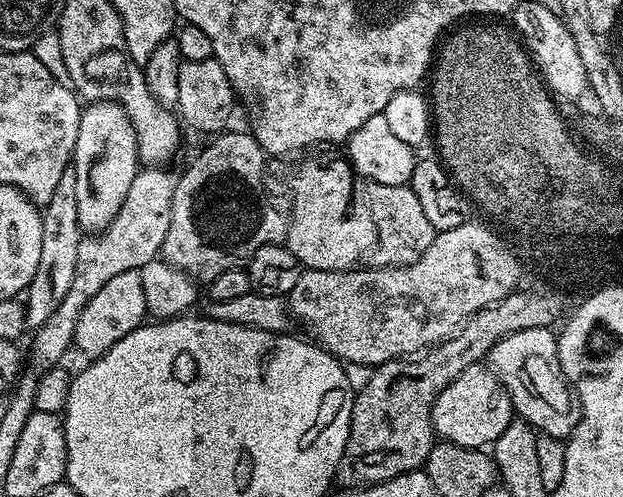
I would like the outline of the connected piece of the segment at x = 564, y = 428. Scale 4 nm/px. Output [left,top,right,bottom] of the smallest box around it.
[489,328,580,438]

